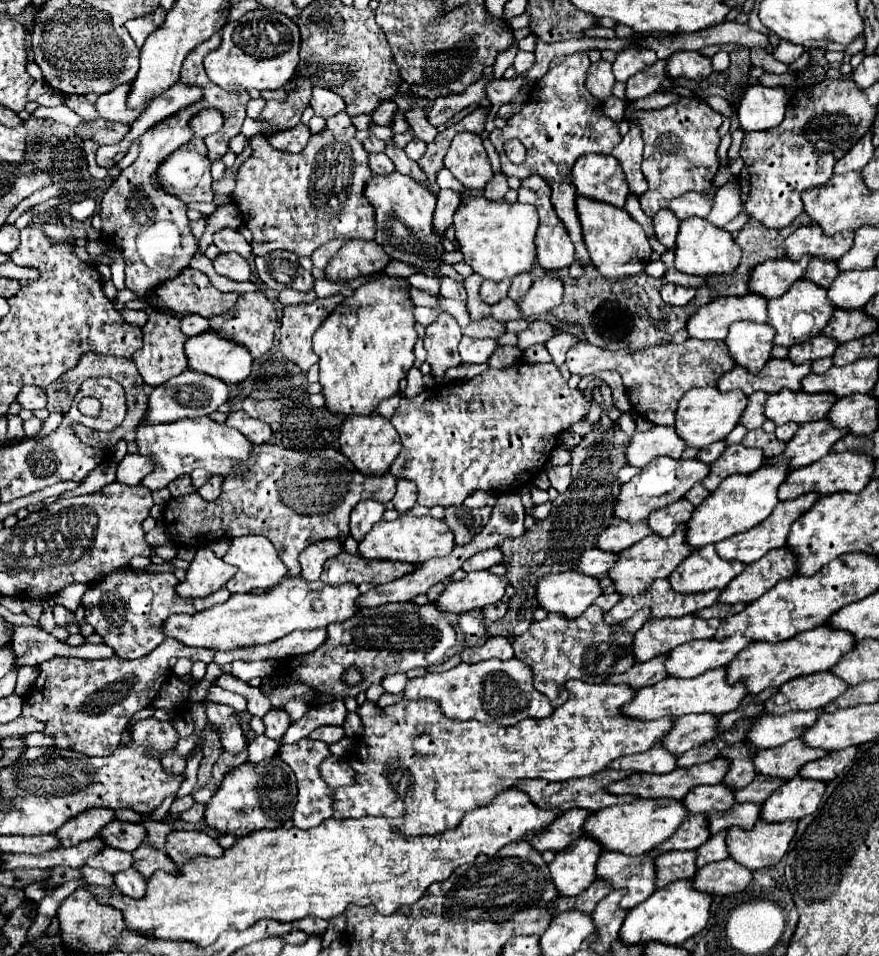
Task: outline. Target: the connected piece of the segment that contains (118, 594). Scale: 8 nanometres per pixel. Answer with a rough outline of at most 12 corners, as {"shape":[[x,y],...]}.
{"shape":[[117,570],[83,594],[85,620],[121,658],[195,614],[173,572]]}

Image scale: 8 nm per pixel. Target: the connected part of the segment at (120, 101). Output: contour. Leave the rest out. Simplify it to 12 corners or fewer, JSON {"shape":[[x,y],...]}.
{"shape":[[121,84],[95,102],[101,118],[121,124],[133,124],[125,108],[129,84]]}

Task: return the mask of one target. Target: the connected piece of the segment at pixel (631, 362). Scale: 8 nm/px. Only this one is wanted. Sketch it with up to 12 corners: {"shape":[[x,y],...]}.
{"shape":[[721,340],[641,352],[579,342],[571,374],[617,370],[647,420],[675,426],[681,396],[735,362]]}

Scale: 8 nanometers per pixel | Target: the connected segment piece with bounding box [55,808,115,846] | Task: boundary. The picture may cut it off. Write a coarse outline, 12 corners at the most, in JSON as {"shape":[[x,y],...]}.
{"shape":[[89,808],[67,820],[55,836],[75,846],[115,820],[111,808]]}

